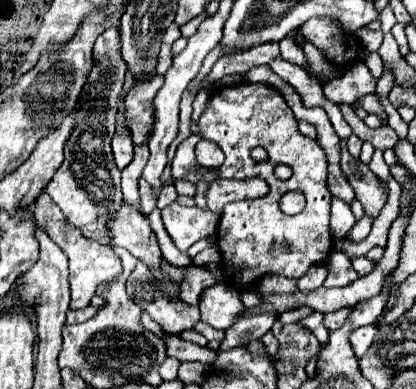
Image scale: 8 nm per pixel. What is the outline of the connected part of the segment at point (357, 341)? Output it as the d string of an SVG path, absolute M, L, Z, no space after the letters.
M361 326L361 328L351 332L349 342L351 342L353 352L355 352L357 358L361 358L367 352L369 344L373 344L373 336L375 334L377 334L377 328L373 328L373 326Z

